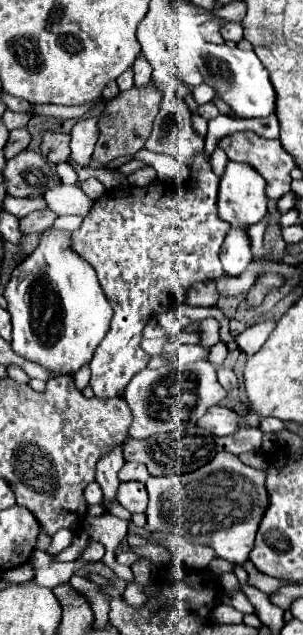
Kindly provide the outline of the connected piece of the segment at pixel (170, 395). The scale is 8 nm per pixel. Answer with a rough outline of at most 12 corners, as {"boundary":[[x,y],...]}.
{"boundary":[[213,364],[145,368],[125,386],[127,436],[195,426],[227,392]]}

